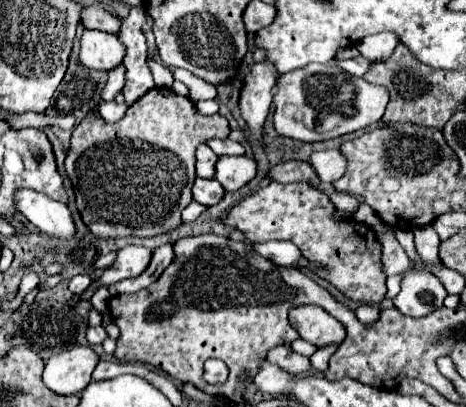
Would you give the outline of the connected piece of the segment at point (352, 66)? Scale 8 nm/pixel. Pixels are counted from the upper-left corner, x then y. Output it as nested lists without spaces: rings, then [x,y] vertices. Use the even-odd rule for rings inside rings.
[[[359,55],[357,59],[349,59],[349,61],[337,61],[337,65],[341,69],[345,69],[347,73],[357,75],[357,77],[363,77],[367,73],[367,69],[369,69],[369,61],[363,55]]]

